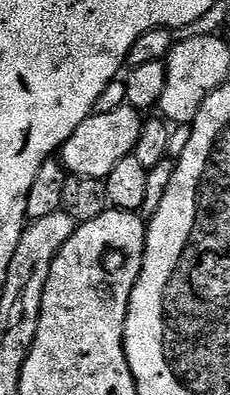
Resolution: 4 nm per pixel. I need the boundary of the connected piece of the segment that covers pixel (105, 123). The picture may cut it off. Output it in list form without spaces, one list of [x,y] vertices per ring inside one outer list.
[[[130,104],[122,105],[116,111],[94,113],[86,117],[84,123],[76,127],[76,131],[61,147],[60,160],[67,174],[105,179],[112,171],[112,167],[120,163],[120,159],[133,154],[142,135],[143,126],[143,114]]]

